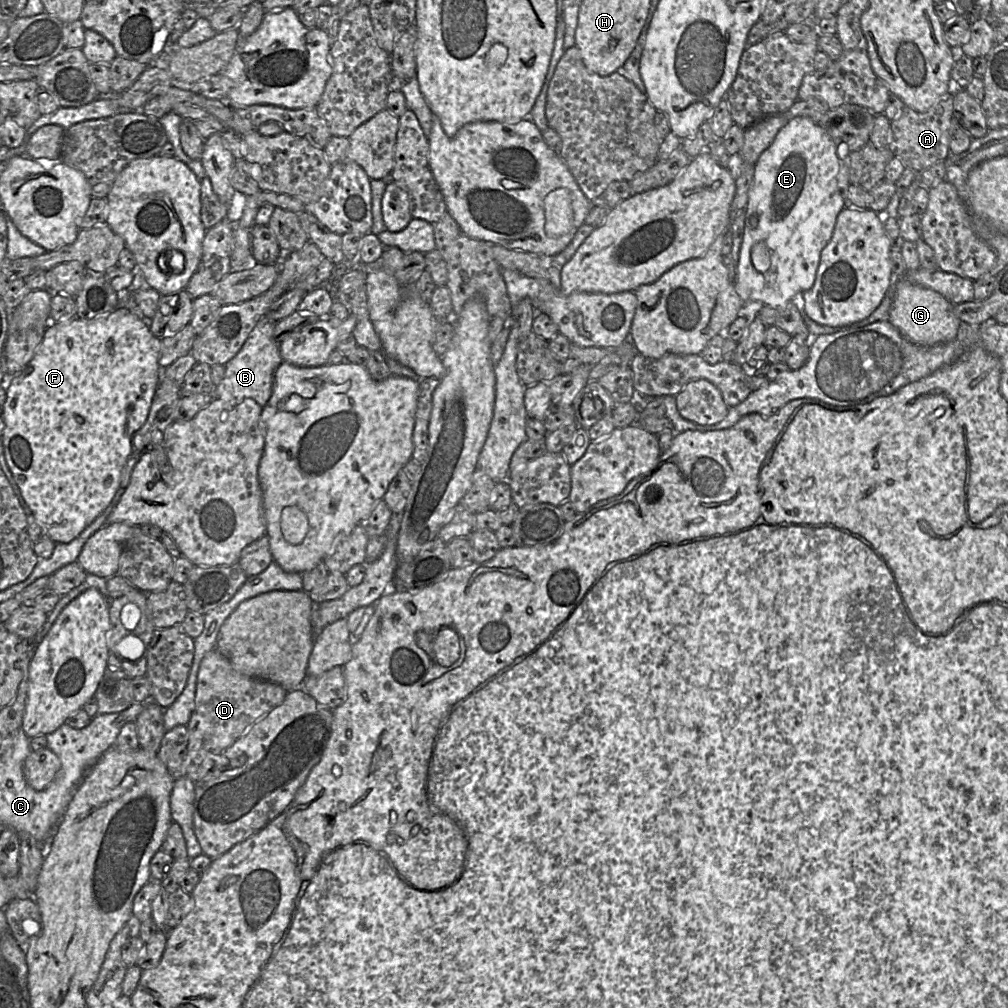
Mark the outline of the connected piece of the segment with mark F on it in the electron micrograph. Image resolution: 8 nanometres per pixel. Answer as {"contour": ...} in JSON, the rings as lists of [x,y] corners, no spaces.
{"contour":[[[117,307],[109,314],[93,319],[74,318],[69,321],[51,323],[31,361],[6,384],[7,395],[3,419],[5,428],[1,436],[4,455],[13,473],[22,496],[31,509],[36,521],[55,543],[69,543],[90,525],[110,504],[120,486],[121,473],[131,452],[134,433],[145,423],[152,400],[162,377],[158,360],[161,354],[161,339],[155,337],[144,321],[126,308]]]}

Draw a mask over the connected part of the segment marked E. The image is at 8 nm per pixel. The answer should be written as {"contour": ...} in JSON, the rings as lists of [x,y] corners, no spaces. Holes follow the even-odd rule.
{"contour":[[[807,117],[789,119],[754,166],[735,282],[736,293],[744,303],[760,301],[765,306],[784,306],[796,294],[812,288],[820,253],[830,241],[837,216],[845,207],[849,185],[849,167],[846,158],[839,156],[836,144],[825,130]],[[756,244],[764,245],[769,254],[770,268],[767,272],[757,271],[752,264],[751,250]]]}

